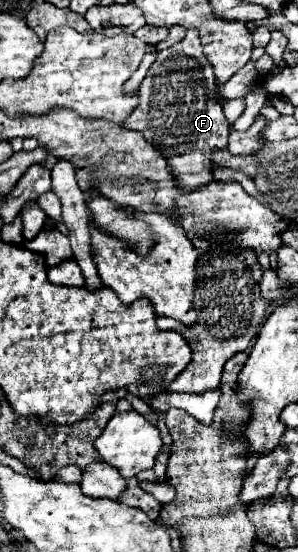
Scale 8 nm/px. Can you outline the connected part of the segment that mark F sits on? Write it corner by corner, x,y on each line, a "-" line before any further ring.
190,28
186,38
176,42
174,46
156,52
156,60
150,66
146,78
142,80
136,96
138,96
138,106
134,108
134,112
126,118
126,122
122,126
142,132
144,138
168,158
172,174
176,176
178,184
184,190
194,190
194,188
210,182
212,180
212,174
210,174
212,148
226,148
228,146
230,124
228,124
228,120
222,112
222,106
218,102
218,84
216,84
210,62
202,54
200,36
198,36
196,28

